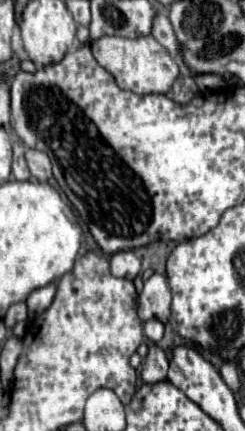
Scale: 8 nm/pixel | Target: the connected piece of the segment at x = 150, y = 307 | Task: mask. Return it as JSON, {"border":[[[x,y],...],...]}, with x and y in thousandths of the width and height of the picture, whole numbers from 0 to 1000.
{"border":[[[629,633],[604,652],[588,652],[588,671],[563,698],[571,698],[563,731],[580,745],[645,740],[653,749],[678,749],[694,740],[694,698],[702,698],[678,643]]]}

